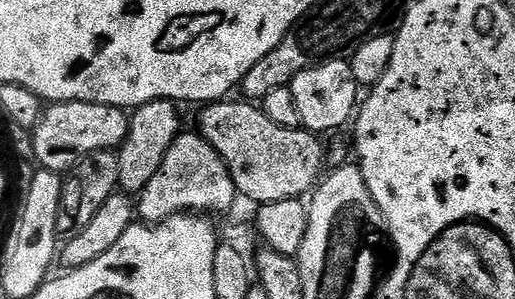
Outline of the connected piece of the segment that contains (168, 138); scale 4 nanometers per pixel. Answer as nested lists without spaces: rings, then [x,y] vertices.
[[[163,100],[148,102],[136,107],[129,120],[129,131],[125,142],[116,151],[119,164],[118,187],[130,196],[140,196],[143,188],[159,172],[159,164],[163,164],[163,156],[167,156],[167,148],[175,144],[178,134],[182,133],[181,114],[178,103]]]

